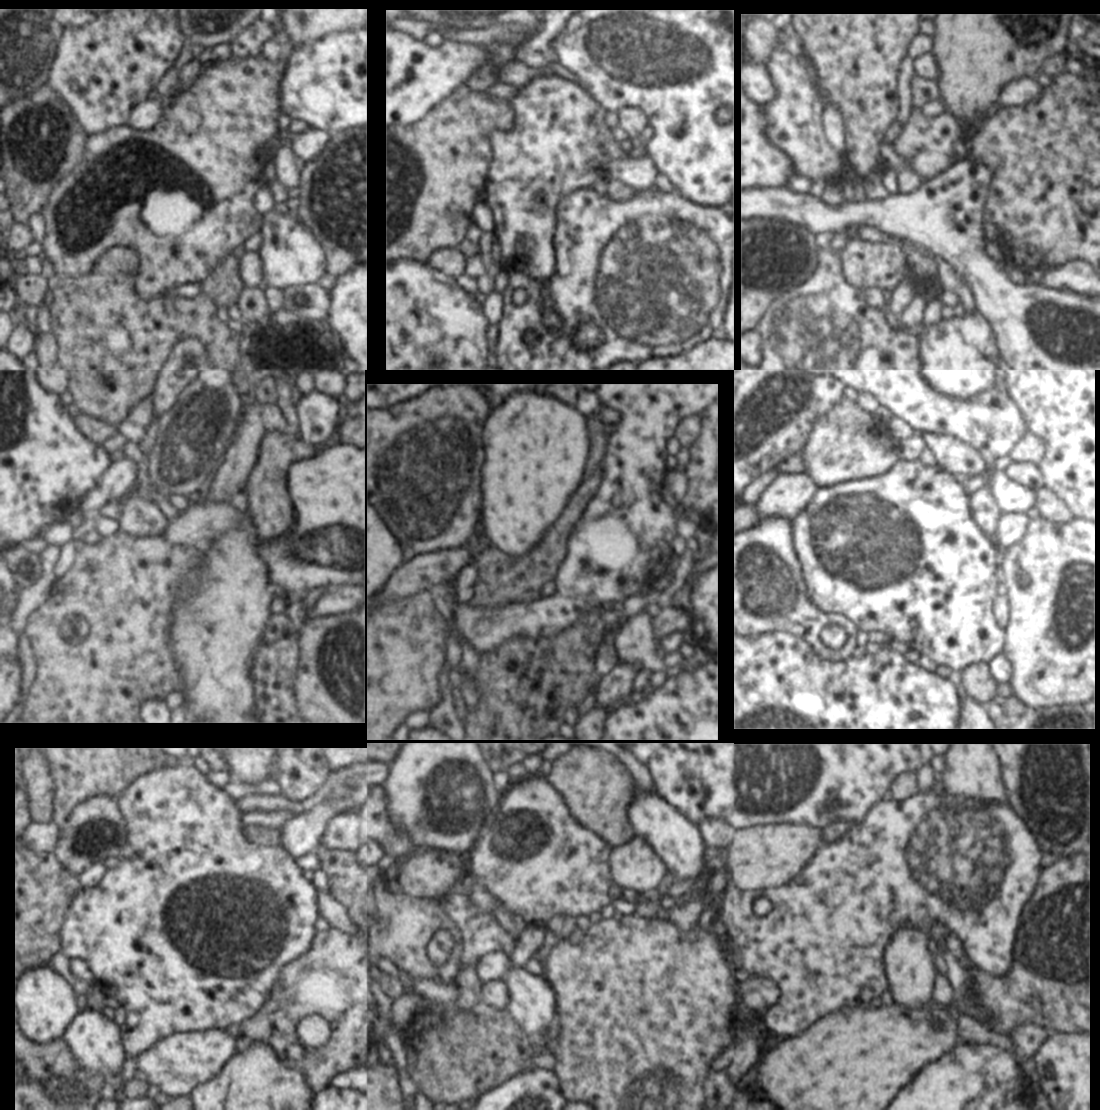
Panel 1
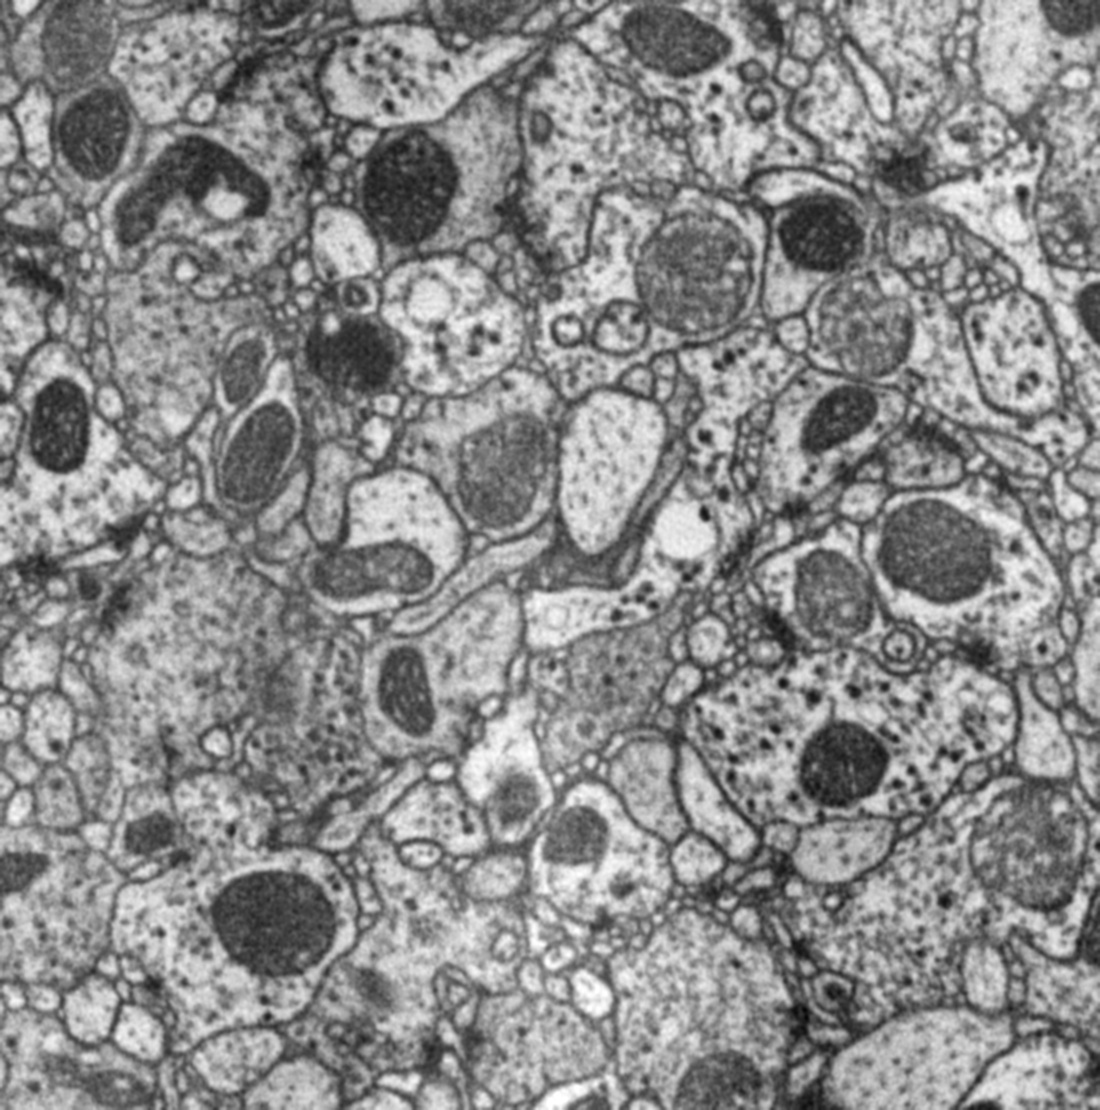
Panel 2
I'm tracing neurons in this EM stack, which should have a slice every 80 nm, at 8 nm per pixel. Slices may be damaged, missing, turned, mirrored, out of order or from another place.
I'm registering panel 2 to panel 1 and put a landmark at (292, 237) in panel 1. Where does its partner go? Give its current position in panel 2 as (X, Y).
(346, 232)

